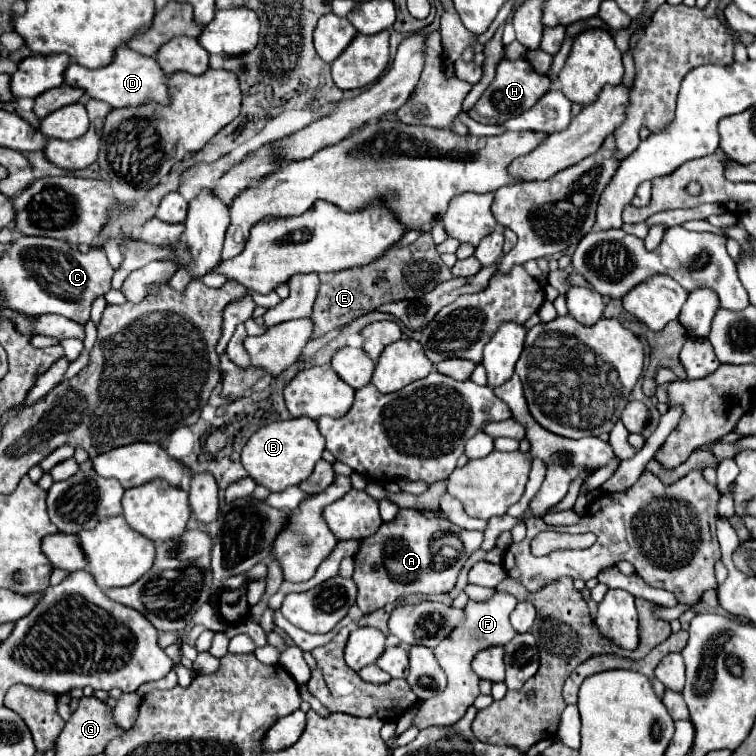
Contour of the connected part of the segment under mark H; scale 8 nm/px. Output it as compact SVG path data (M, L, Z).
M501 59L497 65L497 75L495 81L487 87L487 91L481 95L481 99L471 107L471 111L467 113L471 119L485 123L485 125L497 125L503 123L511 117L517 117L521 113L525 113L527 109L531 109L537 99L549 91L551 81L545 75L539 75L533 65L527 59Z

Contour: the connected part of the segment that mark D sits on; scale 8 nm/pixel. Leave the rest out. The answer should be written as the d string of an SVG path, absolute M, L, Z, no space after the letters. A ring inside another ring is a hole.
M117 47L109 65L99 69L85 69L81 65L71 63L65 71L65 83L69 87L83 89L91 99L103 101L111 107L129 107L129 105L143 105L145 101L153 99L157 103L169 103L167 87L165 87L165 73L159 69L153 57L139 55L129 47Z

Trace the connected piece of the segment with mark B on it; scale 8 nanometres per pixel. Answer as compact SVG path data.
M297 417L287 421L273 421L263 425L241 451L241 463L247 475L257 483L267 487L269 491L283 491L291 485L299 485L311 473L315 463L321 459L321 451L325 449L325 439L321 437L317 423L309 417Z

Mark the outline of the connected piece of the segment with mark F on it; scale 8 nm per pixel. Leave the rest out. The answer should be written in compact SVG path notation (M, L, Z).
M497 591L489 601L483 601L483 603L469 601L467 603L465 623L459 625L447 639L443 639L435 647L435 657L437 657L441 669L445 671L449 683L443 693L439 693L423 703L421 711L413 719L413 725L417 725L419 729L431 727L431 725L445 727L445 725L457 723L465 715L467 707L473 705L473 701L479 697L479 677L471 669L471 661L479 649L483 649L487 645L505 645L515 637L517 631L509 623L509 615L515 609L515 605L517 605L517 599L513 599L509 593L501 593L501 591Z

